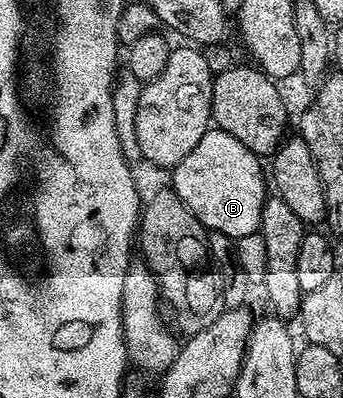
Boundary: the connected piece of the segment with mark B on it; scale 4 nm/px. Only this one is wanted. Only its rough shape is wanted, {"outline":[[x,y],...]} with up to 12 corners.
{"outline":[[210,128],[171,189],[206,231],[261,229],[262,159]]}

